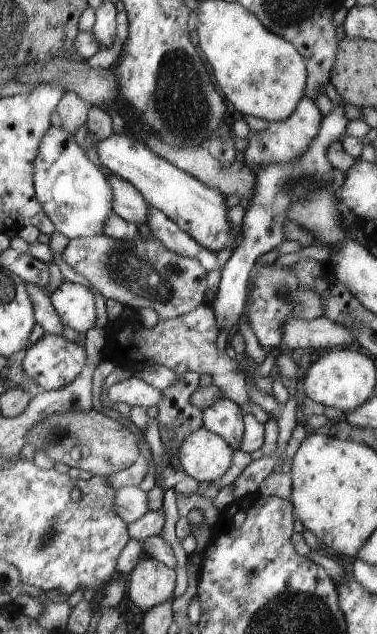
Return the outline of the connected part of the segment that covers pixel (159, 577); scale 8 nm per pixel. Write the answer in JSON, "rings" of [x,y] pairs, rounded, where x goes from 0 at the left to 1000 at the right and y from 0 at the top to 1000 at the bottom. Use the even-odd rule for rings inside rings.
{"rings":[[[393,877],[340,909],[340,942],[377,962],[464,943],[467,902],[454,893]]]}

